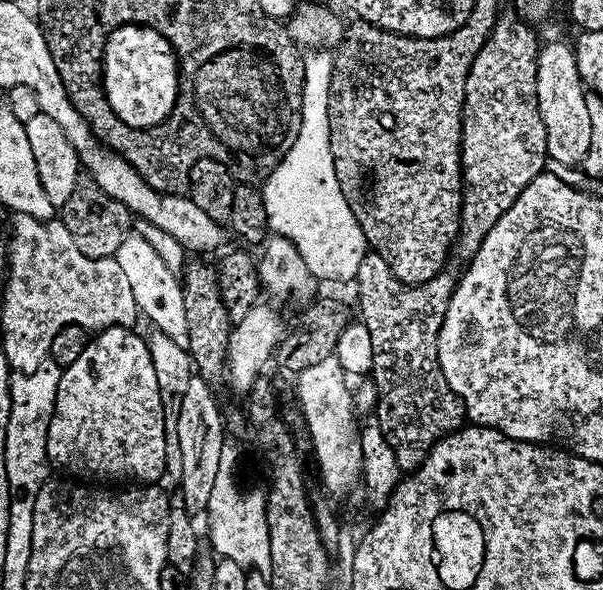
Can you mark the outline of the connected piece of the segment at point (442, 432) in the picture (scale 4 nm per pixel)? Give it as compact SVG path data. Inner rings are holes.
M372 250L366 251L357 271L359 320L371 334L371 379L377 387L375 419L405 474L417 469L438 440L456 432L467 420L461 399L447 386L437 361L439 330L457 281L456 275L443 270L426 284L407 285L390 276L387 262Z

